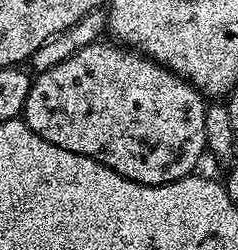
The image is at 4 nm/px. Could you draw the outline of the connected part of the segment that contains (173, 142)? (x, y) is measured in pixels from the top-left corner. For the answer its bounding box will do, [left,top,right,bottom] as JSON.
[21,40,208,185]

